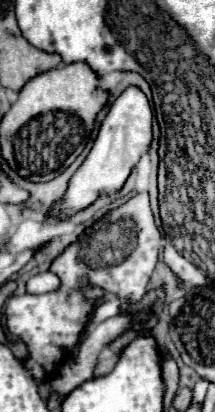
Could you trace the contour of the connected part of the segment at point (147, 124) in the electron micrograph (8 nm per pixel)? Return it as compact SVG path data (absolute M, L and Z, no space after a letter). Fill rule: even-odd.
M126 88L110 108L108 116L104 118L98 138L84 160L84 164L76 170L76 174L70 180L66 198L62 204L56 204L50 214L74 214L76 210L82 210L84 206L92 204L98 196L98 192L116 192L126 182L130 170L140 160L142 152L148 150L152 140L152 108L148 104L148 98L140 88Z

